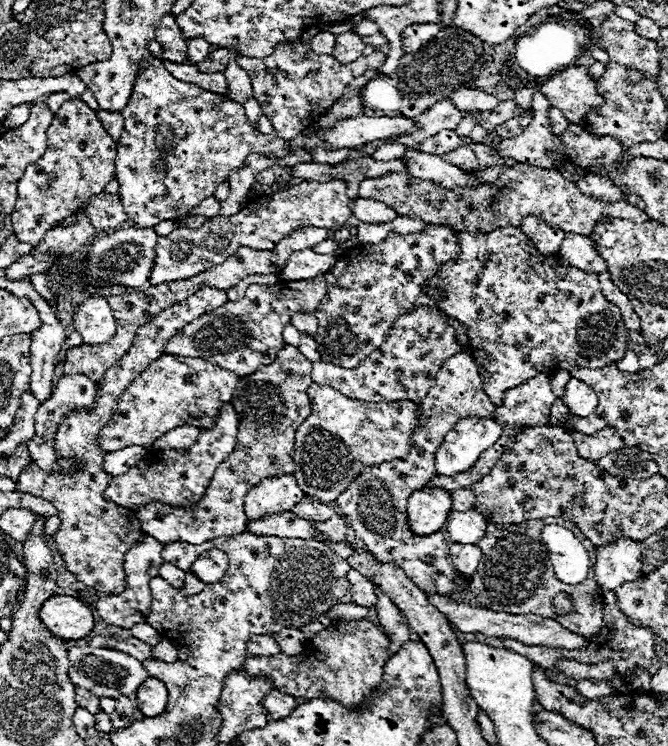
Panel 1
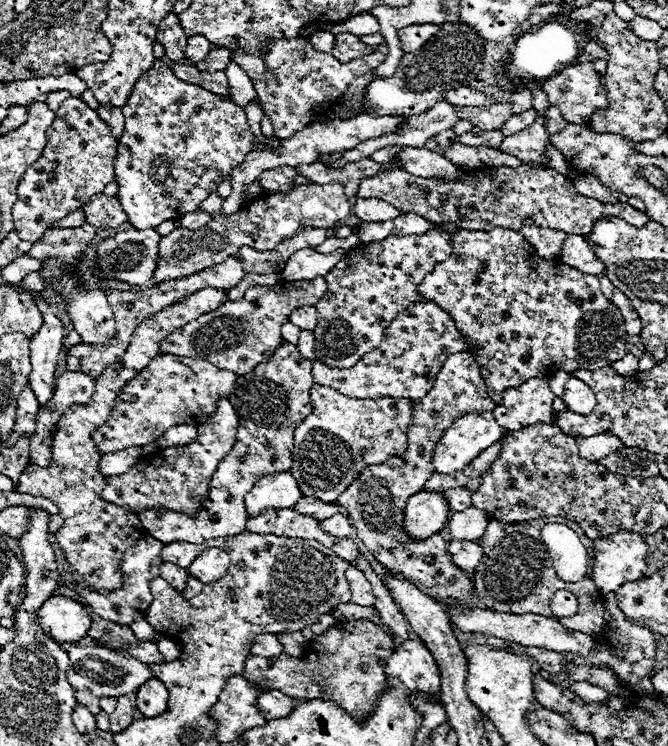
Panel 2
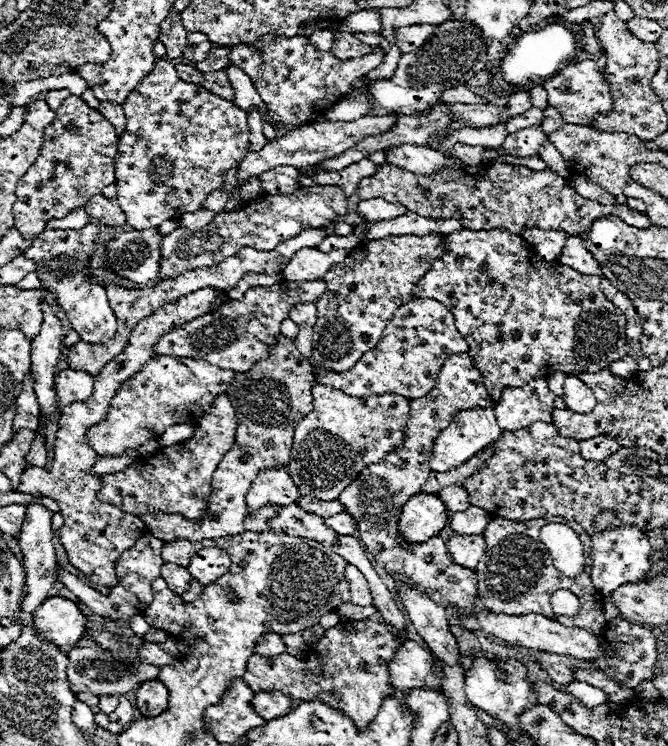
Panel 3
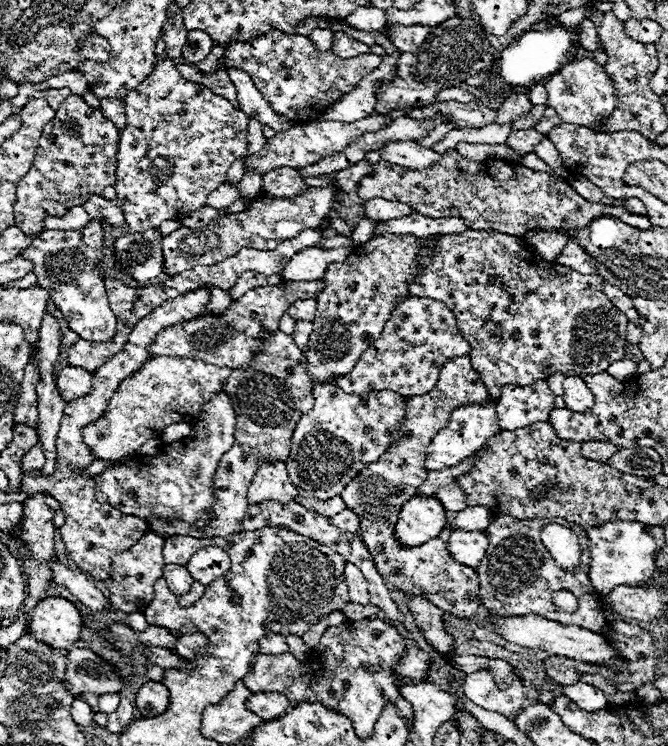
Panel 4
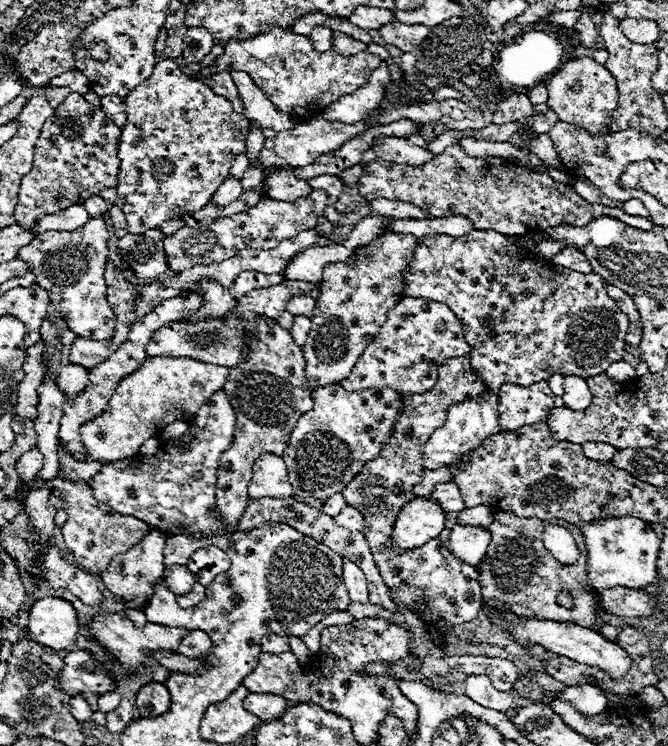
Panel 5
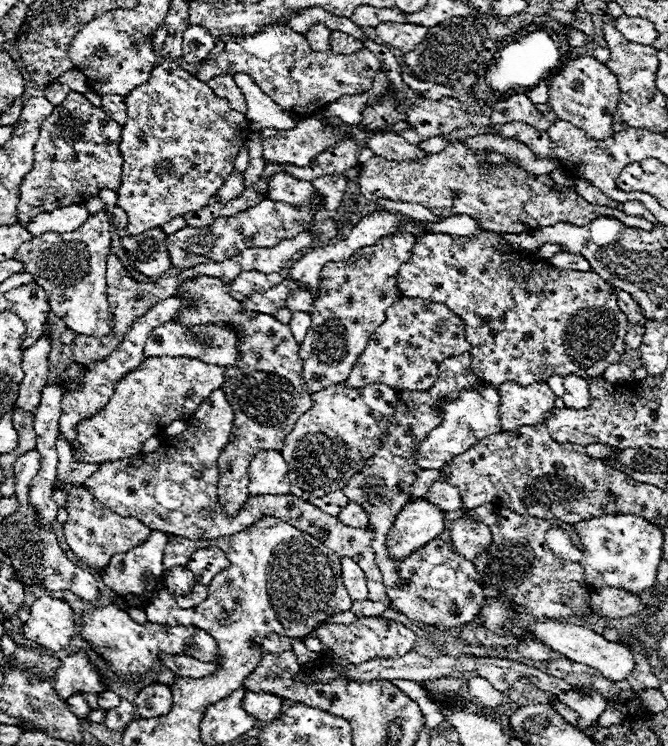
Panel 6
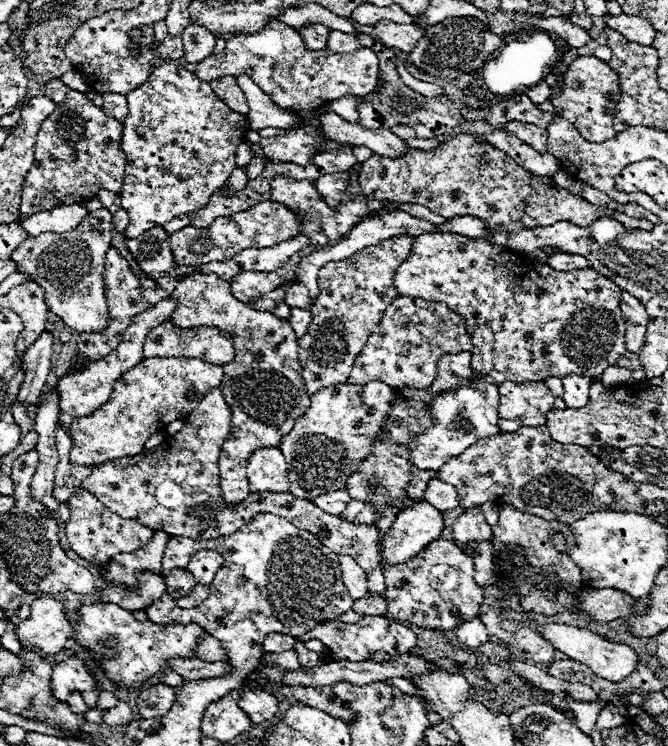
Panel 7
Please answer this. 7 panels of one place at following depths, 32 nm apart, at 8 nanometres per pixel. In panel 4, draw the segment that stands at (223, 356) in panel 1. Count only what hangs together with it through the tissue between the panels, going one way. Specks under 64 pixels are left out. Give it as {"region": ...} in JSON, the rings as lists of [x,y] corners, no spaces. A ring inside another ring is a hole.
{"region":[[[282,280],[278,286],[266,286],[266,288],[254,288],[246,292],[240,300],[234,300],[232,308],[226,310],[222,316],[204,316],[190,322],[174,324],[170,328],[164,328],[154,338],[154,344],[150,344],[152,356],[174,356],[174,358],[198,358],[206,360],[214,366],[226,366],[226,368],[244,368],[252,354],[260,350],[260,330],[262,326],[268,330],[278,328],[278,320],[284,312],[288,312],[288,304],[298,298],[316,298],[322,292],[324,284],[318,282],[292,282]]]}

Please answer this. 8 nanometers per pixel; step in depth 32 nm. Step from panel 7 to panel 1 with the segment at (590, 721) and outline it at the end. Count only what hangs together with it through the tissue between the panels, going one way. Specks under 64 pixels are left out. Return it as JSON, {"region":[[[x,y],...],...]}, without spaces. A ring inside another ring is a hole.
{"region":[[[583,680],[575,685],[576,690],[586,698],[586,700],[598,700],[604,696],[612,694],[612,688],[606,684],[594,684],[590,680]]]}

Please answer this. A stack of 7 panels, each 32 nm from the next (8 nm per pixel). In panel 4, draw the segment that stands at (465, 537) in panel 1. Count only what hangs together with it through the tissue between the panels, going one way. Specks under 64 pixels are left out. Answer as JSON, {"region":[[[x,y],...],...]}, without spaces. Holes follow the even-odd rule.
{"region":[[[483,506],[467,507],[457,512],[453,520],[453,529],[466,531],[484,531],[492,522],[494,516],[489,509]]]}

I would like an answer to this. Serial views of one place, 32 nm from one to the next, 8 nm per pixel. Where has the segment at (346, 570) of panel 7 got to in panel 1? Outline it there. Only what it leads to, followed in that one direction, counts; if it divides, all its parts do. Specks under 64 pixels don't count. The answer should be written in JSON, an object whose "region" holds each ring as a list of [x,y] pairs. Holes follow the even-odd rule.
{"region":[[[354,568],[348,570],[348,582],[350,582],[352,596],[354,596],[354,604],[366,606],[366,608],[370,608],[370,606],[376,604],[372,582],[368,582],[358,570],[354,570]]]}

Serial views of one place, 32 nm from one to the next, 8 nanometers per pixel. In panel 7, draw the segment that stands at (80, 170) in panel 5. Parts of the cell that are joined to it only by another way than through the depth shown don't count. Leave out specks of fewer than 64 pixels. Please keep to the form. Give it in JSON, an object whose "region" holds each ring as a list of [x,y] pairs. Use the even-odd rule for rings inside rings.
{"region":[[[70,90],[64,102],[56,104],[54,112],[42,122],[34,146],[36,160],[24,180],[20,216],[40,210],[50,210],[62,204],[86,204],[102,188],[114,194],[122,192],[126,154],[120,150],[122,122],[94,106],[84,92]]]}

